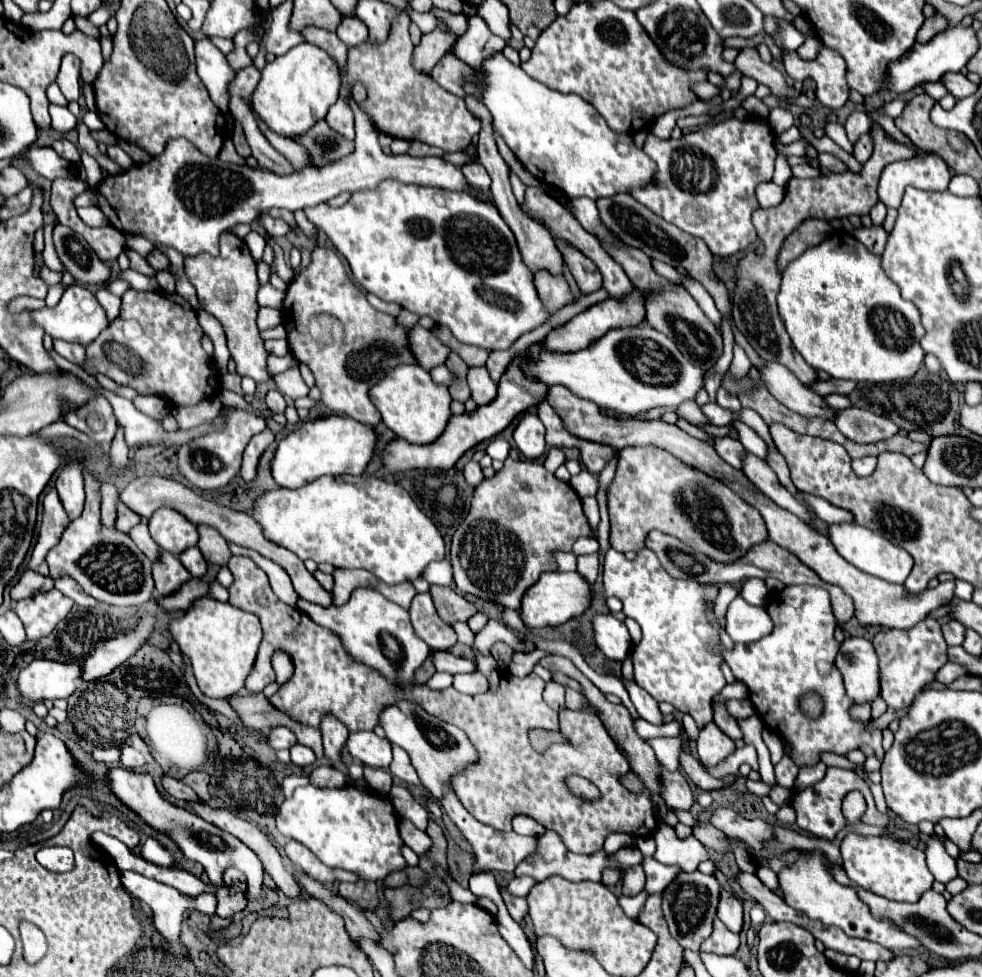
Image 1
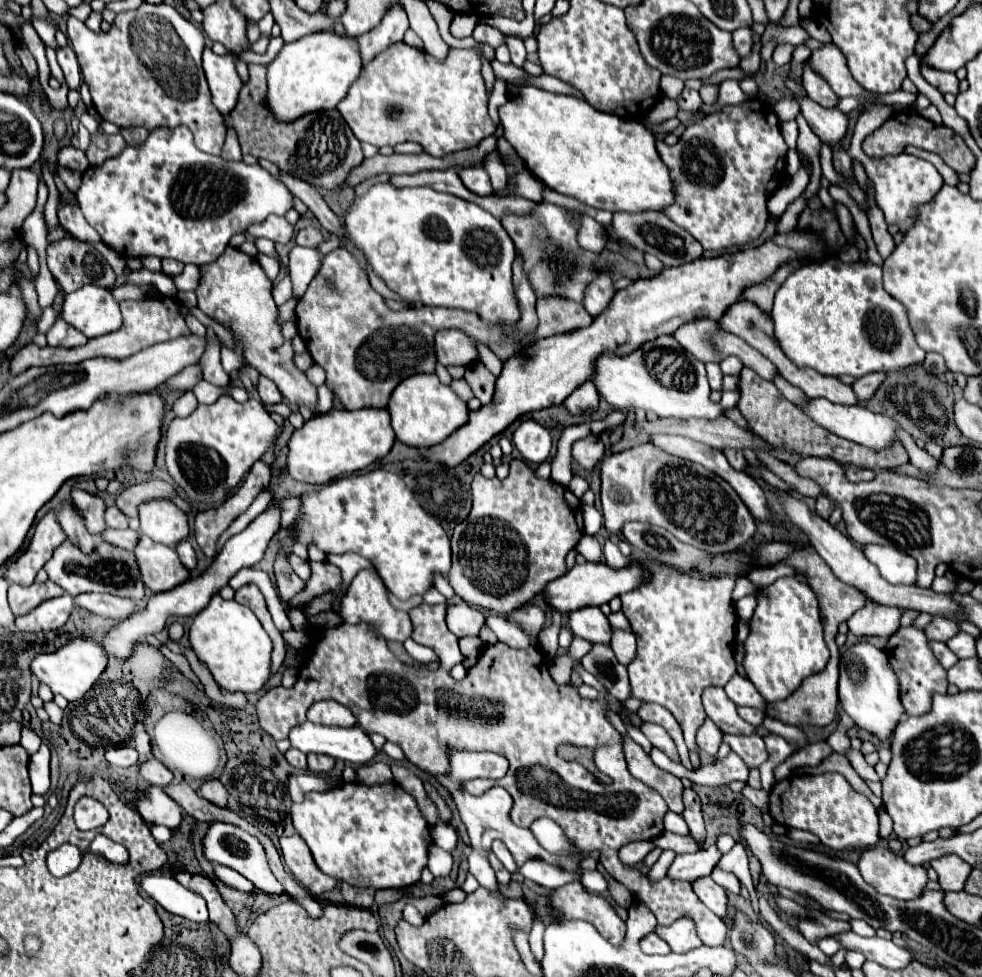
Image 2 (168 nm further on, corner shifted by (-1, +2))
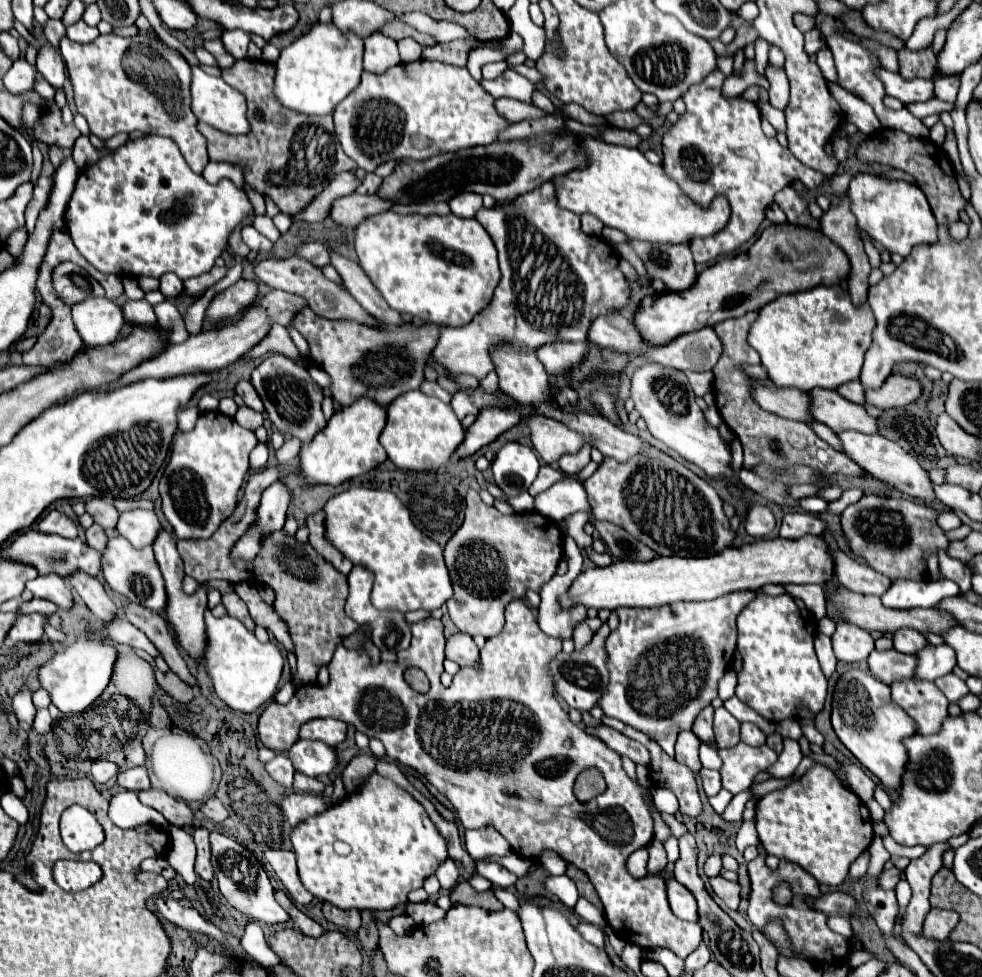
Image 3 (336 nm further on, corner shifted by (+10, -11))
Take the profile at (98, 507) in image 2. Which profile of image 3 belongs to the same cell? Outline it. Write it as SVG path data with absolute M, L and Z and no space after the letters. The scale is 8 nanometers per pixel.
M50 510L48 516L44 516L40 520L38 530L46 532L46 534L58 534L64 538L76 538L78 536L78 524L72 518L68 518L64 512L58 512L58 510Z

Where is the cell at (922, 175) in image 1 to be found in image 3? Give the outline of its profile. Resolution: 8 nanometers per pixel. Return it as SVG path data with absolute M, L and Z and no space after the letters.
M858 172L850 180L848 196L852 200L852 212L858 220L858 228L868 232L870 238L880 242L888 252L908 256L912 246L936 242L936 220L918 186L906 180L888 180L876 174Z

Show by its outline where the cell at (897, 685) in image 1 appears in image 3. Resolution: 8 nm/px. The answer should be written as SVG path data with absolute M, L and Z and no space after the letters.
M906 678L900 682L892 682L890 690L900 708L916 722L918 734L932 734L940 730L940 724L948 714L950 702L934 686L934 682Z

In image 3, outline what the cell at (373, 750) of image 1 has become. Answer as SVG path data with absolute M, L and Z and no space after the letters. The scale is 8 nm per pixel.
M298 740L288 750L294 768L306 776L332 774L338 768L336 750L320 740Z

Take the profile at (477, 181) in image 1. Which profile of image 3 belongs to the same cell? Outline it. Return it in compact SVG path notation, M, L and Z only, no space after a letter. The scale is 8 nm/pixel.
M466 192L466 194L454 196L448 204L452 208L452 214L456 214L460 218L474 218L476 212L482 208L482 196Z

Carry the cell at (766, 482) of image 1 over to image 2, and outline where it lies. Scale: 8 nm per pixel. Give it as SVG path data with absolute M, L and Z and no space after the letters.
M783 493L781 497L783 501L783 509L785 513L789 515L789 519L803 529L803 533L809 537L809 543L815 547L815 551L825 559L825 563L831 567L831 571L841 579L845 581L847 585L863 591L869 599L873 599L875 603L881 603L881 605L891 605L891 607L903 607L903 609L915 609L915 611L925 611L925 613L931 613L931 615L943 615L945 617L945 611L953 611L951 603L949 603L949 595L943 595L943 593L935 593L931 589L921 589L921 587L905 587L905 585L891 585L887 583L879 569L869 563L869 559L861 553L861 549L849 539L845 537L839 529L835 529L829 521L823 521L819 517L815 517L811 513L811 509L799 501L799 499L793 499L791 495Z

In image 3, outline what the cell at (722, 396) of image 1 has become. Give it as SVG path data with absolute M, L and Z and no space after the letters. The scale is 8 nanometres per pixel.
M686 372L696 396L704 396L708 392L712 392L712 384L714 384L714 374L712 372Z

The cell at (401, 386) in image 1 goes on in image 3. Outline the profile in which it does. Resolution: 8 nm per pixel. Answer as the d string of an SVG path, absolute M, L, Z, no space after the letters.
M420 390L406 392L406 396L398 396L394 404L388 408L386 428L380 434L380 444L384 446L388 458L400 470L436 470L448 464L456 446L464 440L464 428L456 418L450 404L426 396Z

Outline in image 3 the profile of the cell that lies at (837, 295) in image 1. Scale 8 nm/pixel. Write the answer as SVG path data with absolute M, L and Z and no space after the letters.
M818 286L806 292L778 296L778 300L772 300L770 304L766 304L766 308L760 308L760 316L750 328L748 342L754 350L758 350L762 366L776 386L792 386L802 392L808 392L812 388L836 390L846 382L860 380L864 352L872 346L874 324L876 320L870 312L868 302L854 306L848 290L842 290L840 286Z

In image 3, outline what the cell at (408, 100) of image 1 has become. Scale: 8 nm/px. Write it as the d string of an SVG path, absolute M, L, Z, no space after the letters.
M416 60L410 64L398 64L384 74L362 72L360 86L350 92L342 104L334 110L336 136L344 152L364 170L374 172L376 166L388 160L428 160L438 152L456 152L462 148L492 144L502 128L508 124L496 114L494 98L476 82L466 68L454 68L452 64Z

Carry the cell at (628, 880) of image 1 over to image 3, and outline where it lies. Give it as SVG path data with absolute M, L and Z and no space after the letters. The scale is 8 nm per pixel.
M652 840L646 848L648 848L648 854L650 854L650 858L648 858L648 874L660 874L668 864L666 850L664 850L662 842Z

